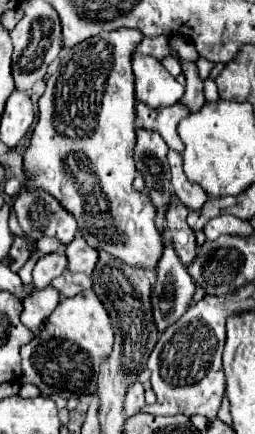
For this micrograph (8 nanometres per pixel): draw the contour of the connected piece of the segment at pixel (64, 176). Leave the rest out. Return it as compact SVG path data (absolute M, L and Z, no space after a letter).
M114 30L102 32L62 52L60 66L46 80L46 92L38 100L40 120L32 132L32 142L24 152L22 186L26 190L46 190L54 196L60 206L76 218L82 238L96 250L106 250L128 266L154 272L164 250L162 236L154 224L156 206L152 206L148 192L138 192L132 186L136 178L136 164L132 158L136 144L136 98L130 62L140 40L142 36L138 30L126 30L126 36L124 30Z

